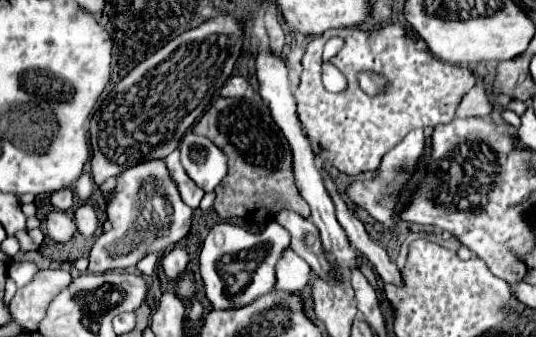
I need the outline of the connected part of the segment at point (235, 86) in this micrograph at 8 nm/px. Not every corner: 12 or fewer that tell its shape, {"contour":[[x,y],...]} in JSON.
{"contour":[[231,77],[221,89],[221,97],[243,97],[247,81]]}

